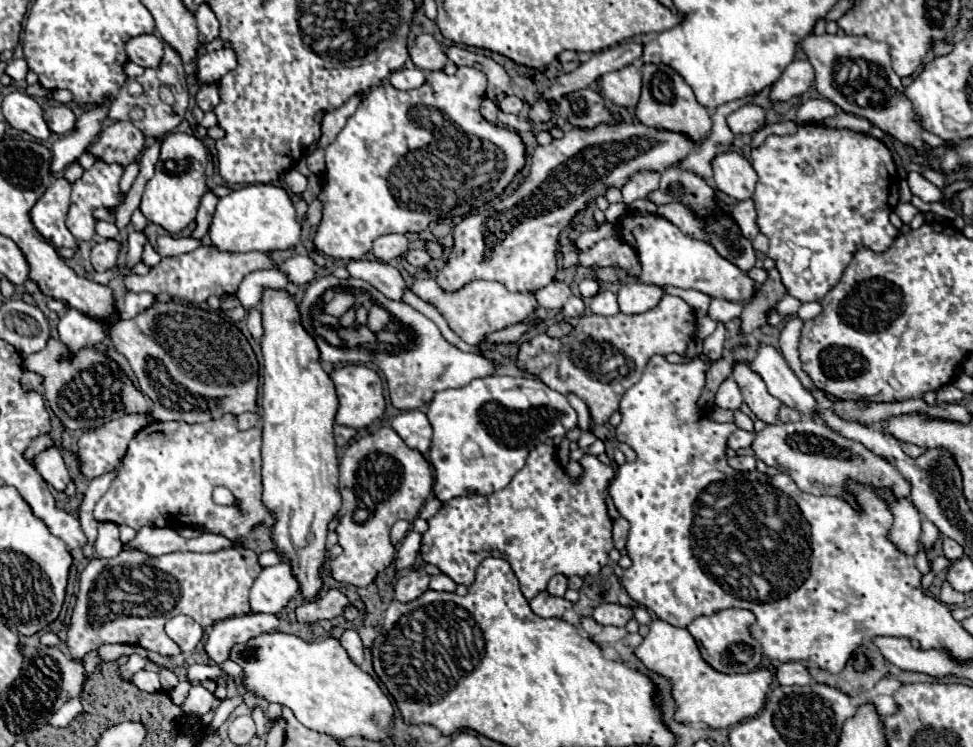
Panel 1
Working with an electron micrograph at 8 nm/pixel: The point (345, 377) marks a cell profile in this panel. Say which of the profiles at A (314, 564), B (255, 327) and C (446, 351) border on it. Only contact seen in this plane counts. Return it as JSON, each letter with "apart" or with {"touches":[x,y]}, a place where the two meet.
{"A":{"touches":[335,394]},"B":"apart","C":{"touches":[351,363]}}

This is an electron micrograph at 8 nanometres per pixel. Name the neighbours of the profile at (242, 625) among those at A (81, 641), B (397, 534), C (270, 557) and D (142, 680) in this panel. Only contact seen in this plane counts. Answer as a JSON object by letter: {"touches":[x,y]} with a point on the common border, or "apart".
{"A":{"touches":[228,618]},"B":"apart","C":"apart","D":"apart"}

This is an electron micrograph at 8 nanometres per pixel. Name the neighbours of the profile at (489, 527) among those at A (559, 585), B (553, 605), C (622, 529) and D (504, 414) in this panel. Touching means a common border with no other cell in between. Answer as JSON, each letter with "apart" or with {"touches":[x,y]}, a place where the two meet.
{"A":{"touches":[556,574]},"B":{"touches":[537,593]},"C":{"touches":[612,534]},"D":{"touches":[500,488]}}

